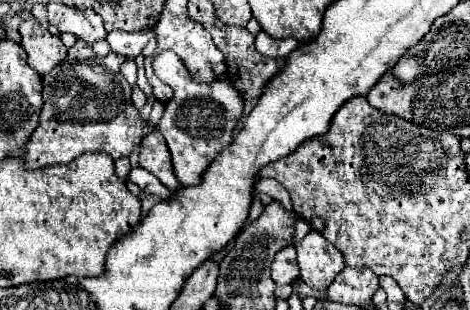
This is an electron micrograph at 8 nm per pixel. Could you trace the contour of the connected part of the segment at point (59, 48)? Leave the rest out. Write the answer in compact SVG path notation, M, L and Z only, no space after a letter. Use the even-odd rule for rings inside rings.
M29 18L19 28L23 40L21 46L25 48L29 56L29 66L37 74L47 74L53 70L67 54L65 44L59 40L59 36L53 36L45 26L41 26L35 18Z

